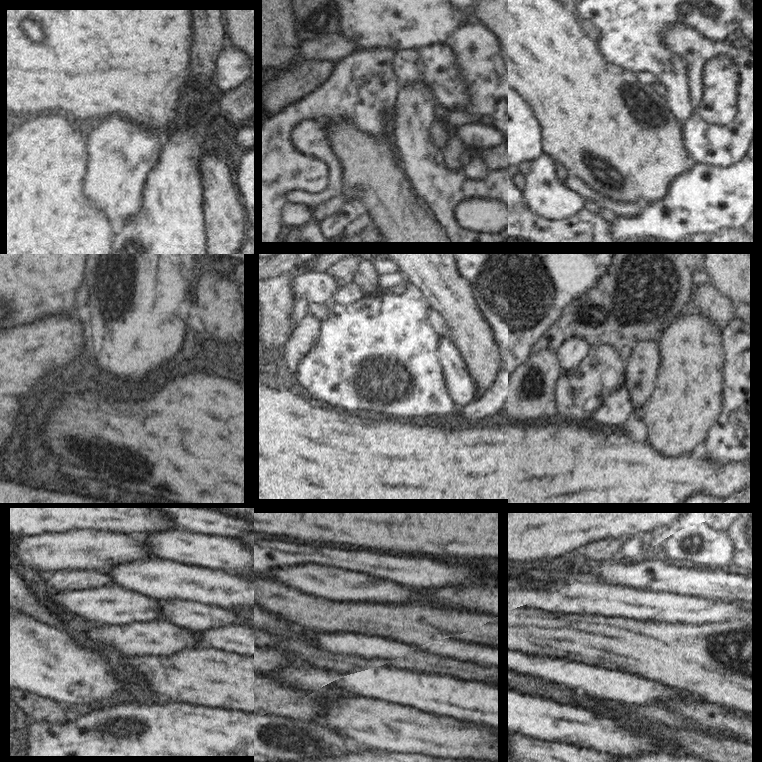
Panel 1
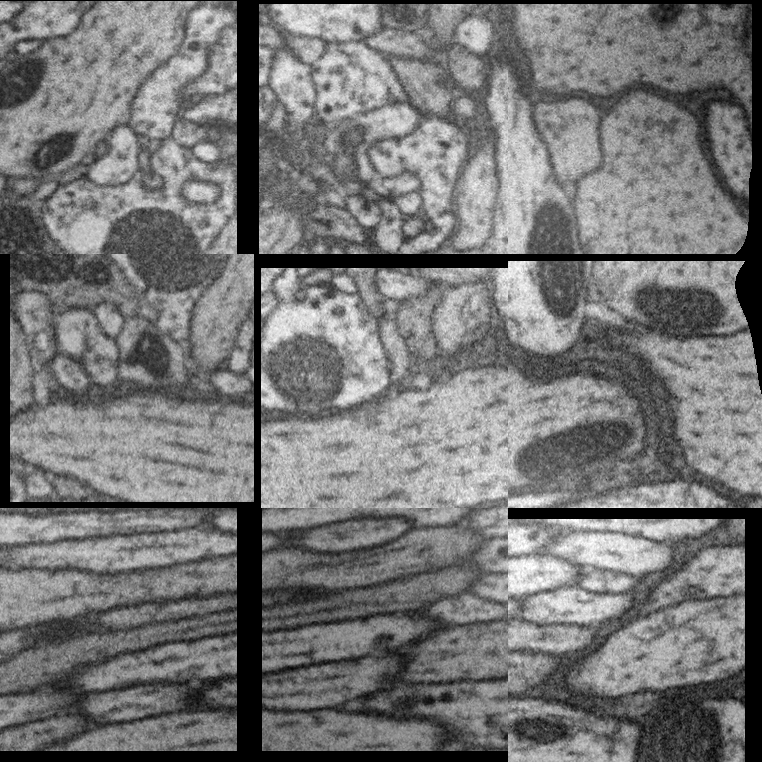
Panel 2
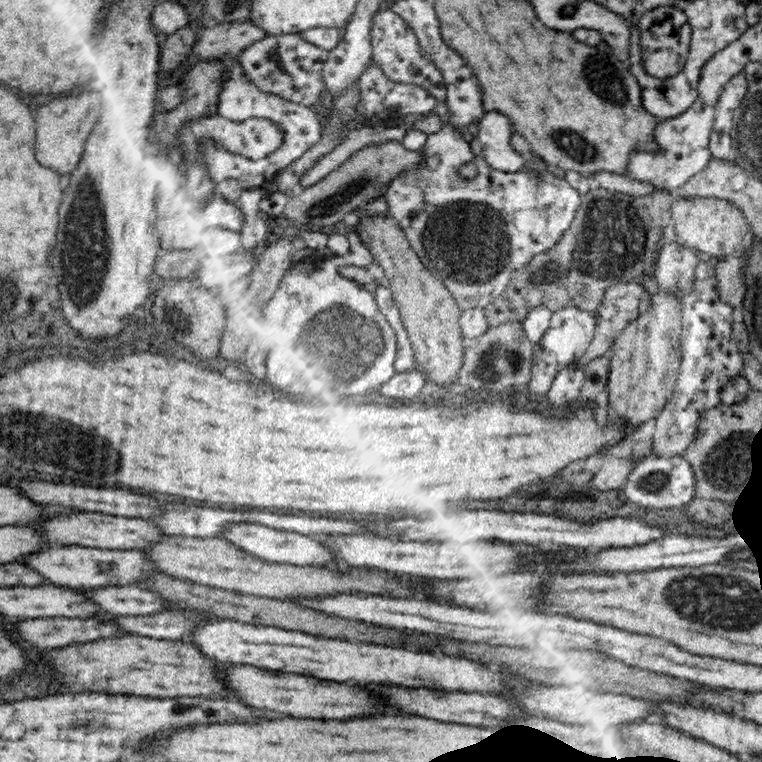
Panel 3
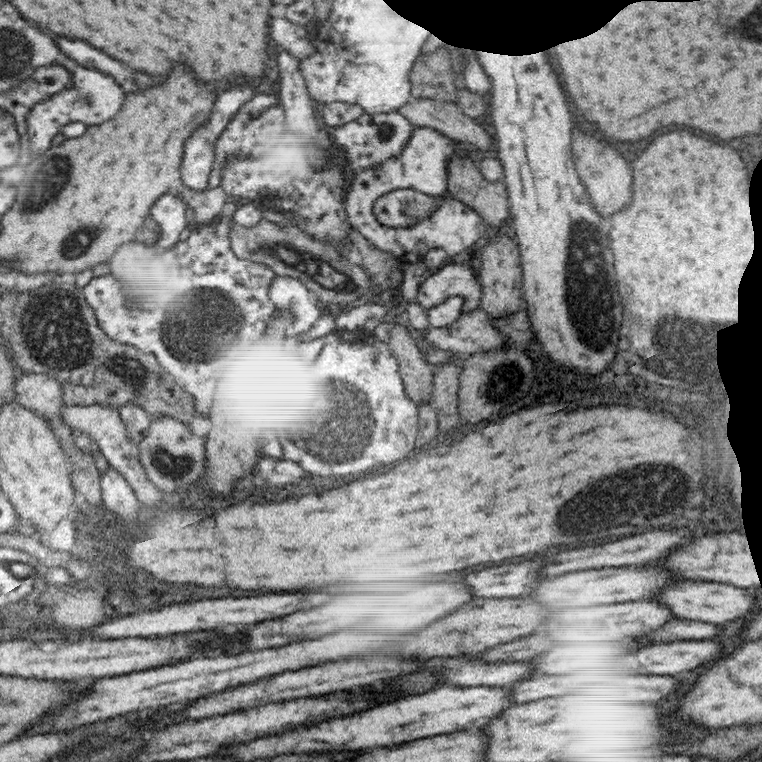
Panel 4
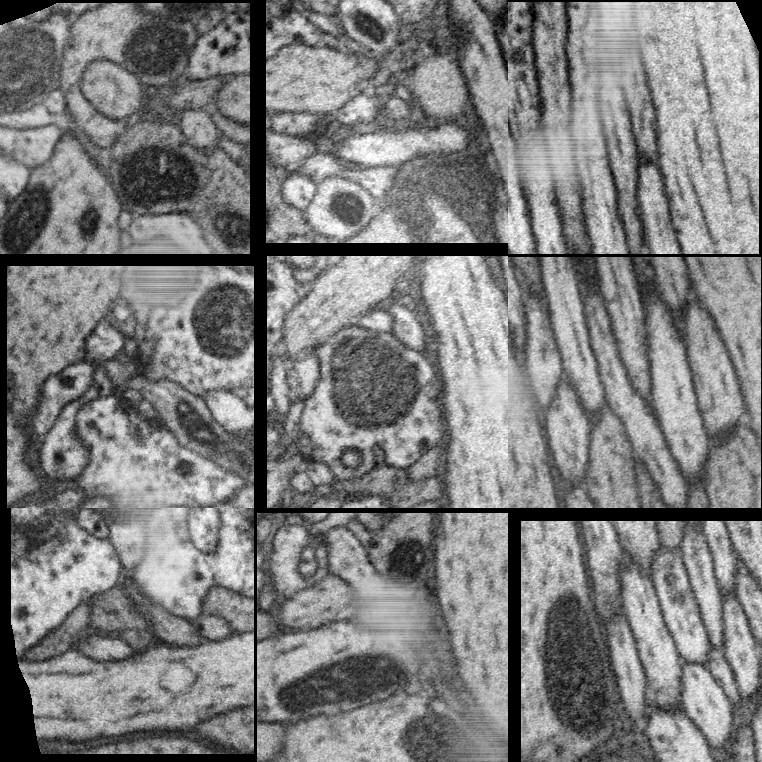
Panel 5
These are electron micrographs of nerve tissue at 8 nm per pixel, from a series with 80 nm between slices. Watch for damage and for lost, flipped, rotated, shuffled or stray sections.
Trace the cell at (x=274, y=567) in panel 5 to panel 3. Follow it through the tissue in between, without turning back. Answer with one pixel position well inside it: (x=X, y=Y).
(x=218, y=212)

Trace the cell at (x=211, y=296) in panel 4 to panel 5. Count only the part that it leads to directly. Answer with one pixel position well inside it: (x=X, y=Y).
(x=220, y=336)

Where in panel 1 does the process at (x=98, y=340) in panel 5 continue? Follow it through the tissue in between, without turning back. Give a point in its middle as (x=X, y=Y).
(x=547, y=196)

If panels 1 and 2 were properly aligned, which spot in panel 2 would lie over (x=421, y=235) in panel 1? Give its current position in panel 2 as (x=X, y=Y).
(x=280, y=218)

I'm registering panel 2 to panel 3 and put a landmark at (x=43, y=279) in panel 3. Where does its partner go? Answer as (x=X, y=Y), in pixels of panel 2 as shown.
(x=601, y=281)

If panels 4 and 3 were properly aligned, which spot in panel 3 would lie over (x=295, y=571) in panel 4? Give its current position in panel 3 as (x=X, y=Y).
(x=376, y=494)

